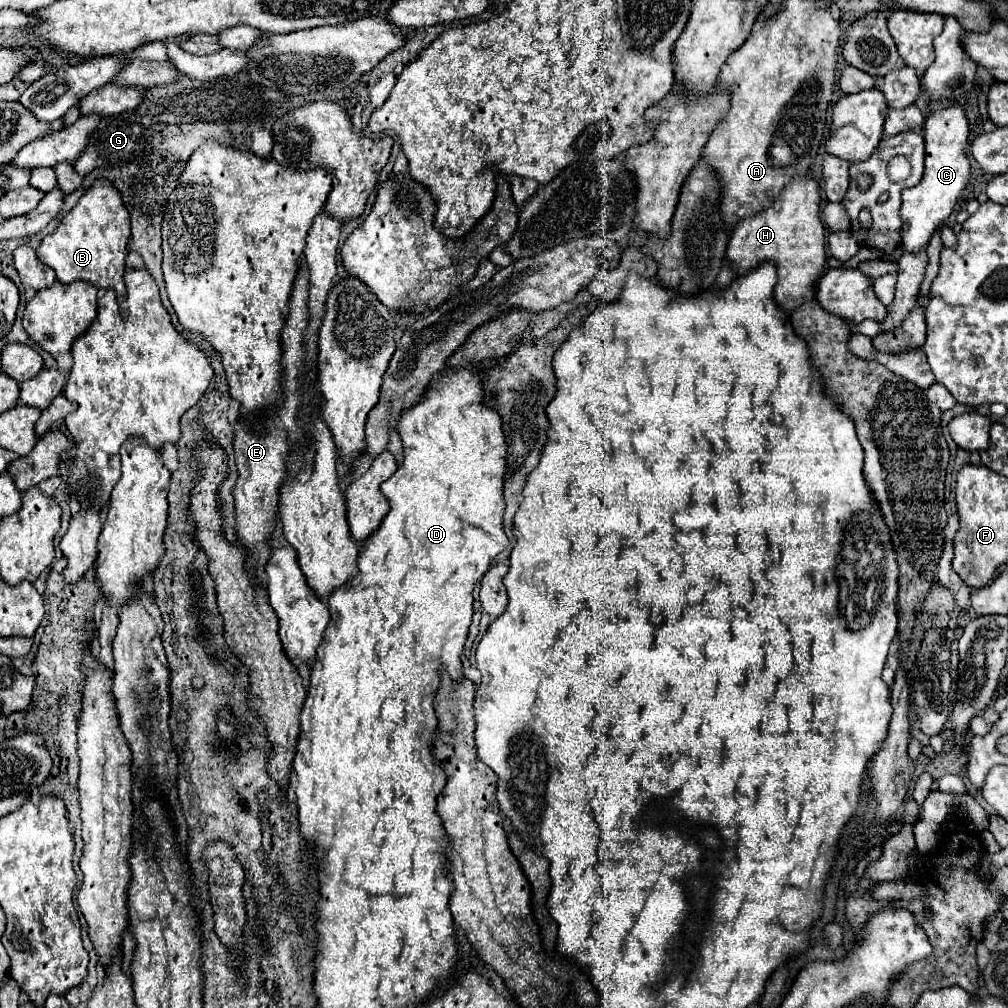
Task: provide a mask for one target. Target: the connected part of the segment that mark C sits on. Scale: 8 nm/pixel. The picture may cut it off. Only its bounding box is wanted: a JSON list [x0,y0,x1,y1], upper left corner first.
[901,103,971,251]

